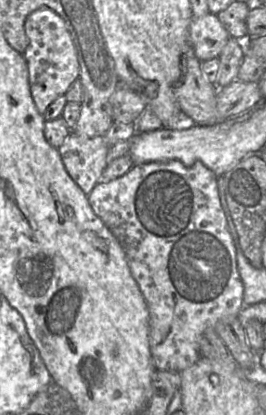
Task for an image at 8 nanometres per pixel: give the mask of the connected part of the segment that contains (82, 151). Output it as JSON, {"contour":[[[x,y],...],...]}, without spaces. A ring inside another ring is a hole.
{"contour":[[[74,131],[58,148],[68,174],[86,195],[101,179],[109,148],[104,136],[81,137]]]}

